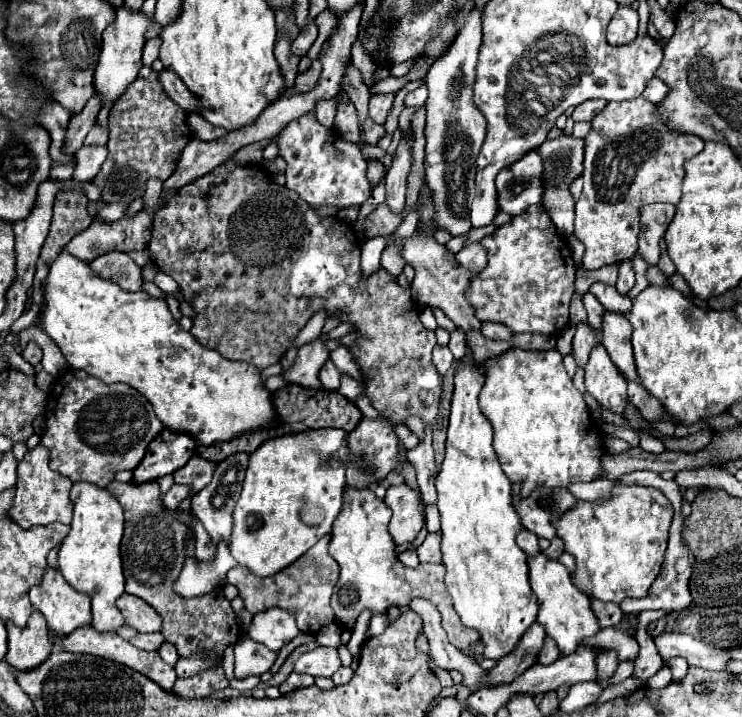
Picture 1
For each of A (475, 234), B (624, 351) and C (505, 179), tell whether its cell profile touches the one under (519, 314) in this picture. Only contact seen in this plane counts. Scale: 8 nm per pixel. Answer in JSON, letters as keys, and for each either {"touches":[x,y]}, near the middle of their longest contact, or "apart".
{"A":{"touches":[489,235]},"B":"apart","C":{"touches":[526,209]}}

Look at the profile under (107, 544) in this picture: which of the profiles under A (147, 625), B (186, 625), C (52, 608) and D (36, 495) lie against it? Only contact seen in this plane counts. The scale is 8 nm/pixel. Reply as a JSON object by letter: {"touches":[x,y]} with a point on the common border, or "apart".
{"A":{"touches":[118,608]},"B":{"touches":[122,535]},"C":{"touches":[78,592]},"D":{"touches":[72,503]}}

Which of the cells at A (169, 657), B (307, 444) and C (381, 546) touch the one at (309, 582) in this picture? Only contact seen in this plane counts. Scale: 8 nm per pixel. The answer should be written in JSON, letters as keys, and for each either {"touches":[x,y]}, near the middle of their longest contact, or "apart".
{"A":"apart","B":{"touches":[283,568]},"C":{"touches":[337,578]}}

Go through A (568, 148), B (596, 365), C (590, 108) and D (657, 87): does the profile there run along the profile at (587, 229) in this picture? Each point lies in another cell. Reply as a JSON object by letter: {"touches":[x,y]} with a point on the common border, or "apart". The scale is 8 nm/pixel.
{"A":{"touches":[583,157]},"B":"apart","C":{"touches":[599,112]},"D":{"touches":[648,100]}}

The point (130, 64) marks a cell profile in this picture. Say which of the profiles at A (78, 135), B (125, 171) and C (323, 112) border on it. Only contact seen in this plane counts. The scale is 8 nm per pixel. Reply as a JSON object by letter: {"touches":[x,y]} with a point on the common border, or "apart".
{"A":{"touches":[100,95]},"B":{"touches":[124,91]},"C":"apart"}

